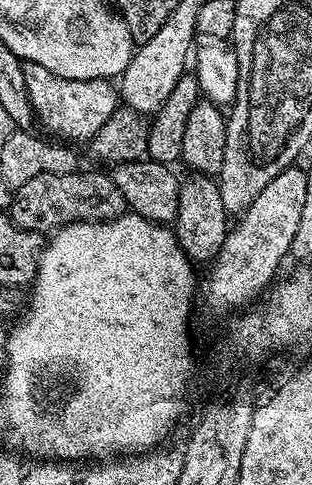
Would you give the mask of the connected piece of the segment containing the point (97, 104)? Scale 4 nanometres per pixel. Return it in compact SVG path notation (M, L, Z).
M23 62L22 68L24 88L34 109L37 125L51 130L46 132L59 139L69 140L71 143L78 142L81 138L89 140L96 132L100 132L104 120L108 120L108 116L112 116L112 112L119 109L120 94L113 81L105 78L68 80L64 76L56 76L48 72L48 68L43 68L41 64L35 62Z

